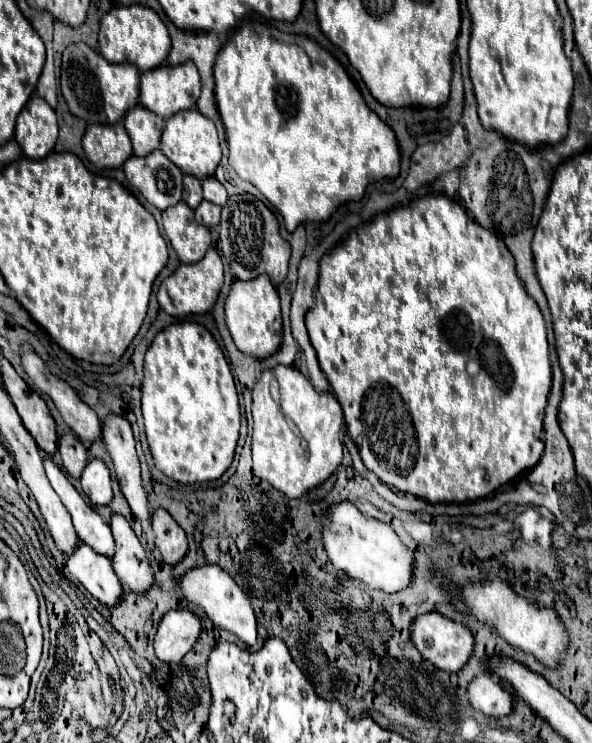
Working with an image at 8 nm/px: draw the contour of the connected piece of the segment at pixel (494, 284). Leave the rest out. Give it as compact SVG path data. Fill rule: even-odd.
M440 194L440 196L422 196L408 206L394 208L390 212L382 212L374 216L370 222L350 230L348 238L328 250L322 256L318 290L314 294L314 310L306 316L306 326L310 334L310 342L318 354L320 368L326 374L334 396L338 398L346 428L350 438L360 450L360 456L368 470L372 470L382 482L386 482L392 490L414 494L426 498L428 502L468 502L476 498L484 498L538 464L544 452L542 440L542 422L544 408L548 400L548 392L552 386L552 368L548 358L548 338L546 324L538 304L526 294L516 270L514 258L506 244L492 236L488 228L478 226L478 222L470 220L464 208ZM474 358L480 364L480 372L470 376L466 372L466 362Z

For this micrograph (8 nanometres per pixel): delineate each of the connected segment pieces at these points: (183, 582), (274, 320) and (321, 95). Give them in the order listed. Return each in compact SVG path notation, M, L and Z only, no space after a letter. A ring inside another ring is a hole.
M212 564L190 568L186 574L182 574L182 578L178 578L176 594L182 600L188 600L190 604L196 604L198 608L202 608L216 628L236 634L248 646L256 642L256 616L250 606L250 600L240 590L240 586L232 580L232 576L224 572L222 568L212 566Z
M258 276L254 280L242 282L234 280L224 304L226 324L232 334L232 340L238 350L258 360L268 358L280 348L282 342L282 312L280 312L280 298L276 288L272 286L270 278Z
M252 20L242 22L218 54L214 88L228 136L230 166L274 204L290 232L302 222L328 220L342 202L360 200L370 182L398 176L400 152L392 128L368 108L340 60L308 36L284 34Z

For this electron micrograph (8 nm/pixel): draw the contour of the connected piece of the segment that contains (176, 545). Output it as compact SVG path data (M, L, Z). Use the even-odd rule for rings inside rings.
M154 508L150 522L152 522L152 530L156 534L156 548L160 550L164 562L168 562L168 564L180 562L188 548L184 530L164 508Z

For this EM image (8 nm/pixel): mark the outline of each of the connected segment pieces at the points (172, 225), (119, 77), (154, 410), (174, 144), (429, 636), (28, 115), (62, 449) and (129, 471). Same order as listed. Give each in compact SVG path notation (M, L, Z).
M178 202L170 210L162 212L162 226L184 264L198 262L212 244L210 230L194 220L194 210L186 206L186 202Z
M84 42L66 46L62 54L62 96L70 112L88 124L114 124L122 120L126 110L138 104L138 82L140 72L136 66L130 66L130 62L110 64Z
M180 322L156 334L144 360L142 414L154 464L168 478L182 484L194 484L216 480L228 470L234 458L240 430L238 394L224 352L202 324Z
M196 108L178 112L174 116L170 116L166 120L164 132L162 132L162 140L160 140L160 150L184 172L184 174L192 174L196 178L208 178L214 174L220 158L222 158L222 148L220 148L220 140L218 140L218 132L214 122L210 122L210 118L206 118L204 114L198 114Z
M426 612L418 618L414 618L414 622L410 624L410 636L412 636L412 642L418 648L418 652L428 662L432 662L440 670L448 670L448 672L458 672L470 658L472 646L474 646L472 634L462 624L442 616L438 612Z
M32 96L16 122L16 140L32 160L48 156L58 138L56 112L40 96Z
M62 436L58 440L58 452L62 456L62 466L64 470L74 476L74 478L80 478L86 462L88 462L88 456L86 456L86 450L82 444L72 444L72 446L62 446Z
M108 414L102 420L100 438L106 444L106 450L114 462L114 470L116 470L122 494L126 496L134 516L140 520L148 520L150 504L148 504L148 496L140 480L140 460L134 448L132 426L126 420L126 416Z

